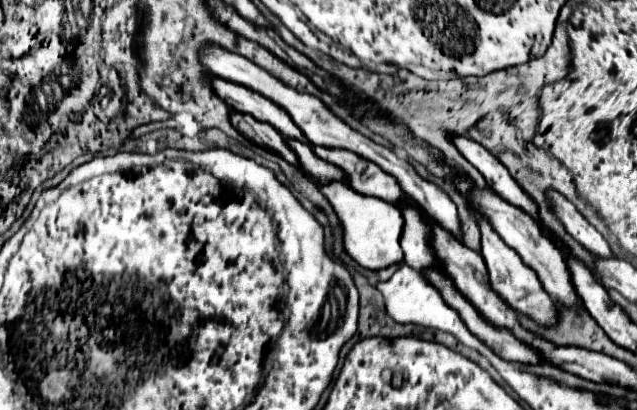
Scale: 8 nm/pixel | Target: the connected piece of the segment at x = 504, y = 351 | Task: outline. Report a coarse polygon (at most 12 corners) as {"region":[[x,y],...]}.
{"region":[[437,271],[425,279],[437,287],[465,325],[505,361],[541,363],[531,347],[507,329],[489,325]]}

